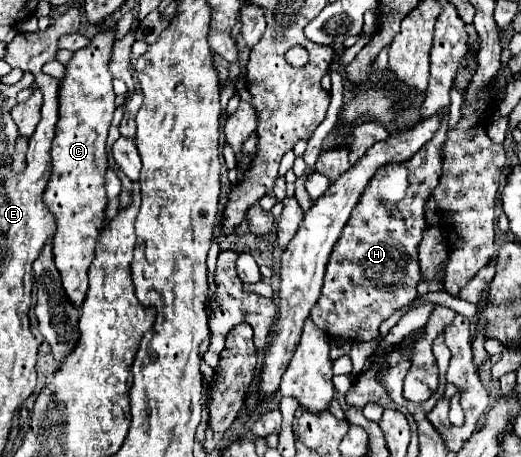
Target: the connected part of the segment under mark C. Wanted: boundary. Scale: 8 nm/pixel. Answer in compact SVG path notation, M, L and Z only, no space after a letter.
M116 27L96 33L90 39L90 45L84 49L74 51L72 59L66 63L64 77L60 79L60 111L56 123L56 137L52 141L52 173L48 185L44 189L44 205L56 219L56 233L54 233L54 261L60 271L66 295L72 303L80 305L88 291L88 269L94 261L96 243L100 231L104 227L104 209L106 209L106 191L104 191L104 171L109 168L106 161L106 137L108 127L114 113L114 91L112 91L112 73L108 69L112 61L112 47L116 41Z

